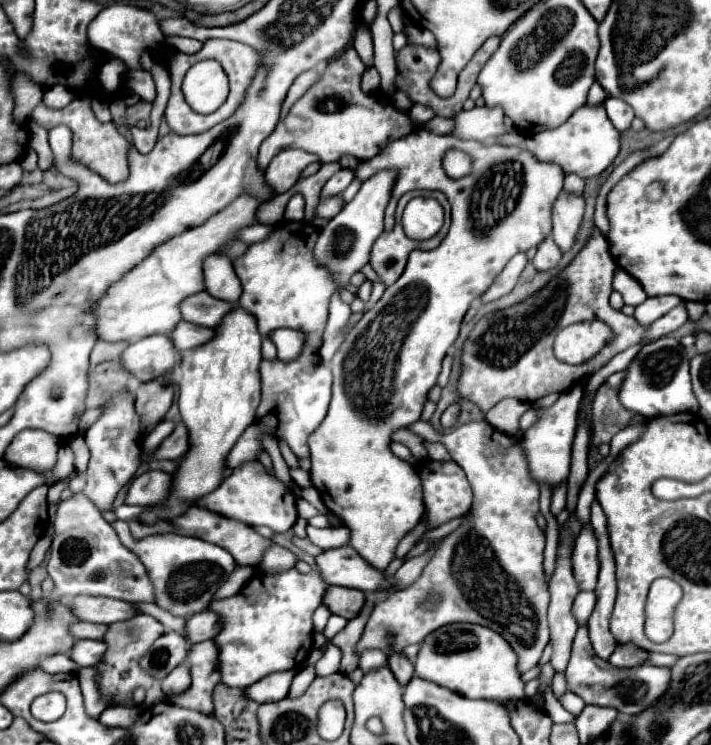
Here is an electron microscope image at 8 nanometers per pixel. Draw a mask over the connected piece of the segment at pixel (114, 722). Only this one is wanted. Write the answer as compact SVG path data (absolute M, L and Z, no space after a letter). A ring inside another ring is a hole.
M107 707L99 721L107 727L119 727L119 729L129 729L139 717L139 709L137 707L131 707L131 709L123 709L123 707Z

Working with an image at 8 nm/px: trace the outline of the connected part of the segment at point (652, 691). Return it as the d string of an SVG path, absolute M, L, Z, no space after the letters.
M579 629L573 641L573 651L565 671L565 679L567 679L567 691L579 695L587 705L615 707L619 713L633 717L633 713L641 713L645 705L653 705L653 701L657 701L657 693L661 693L665 685L669 685L669 669L655 667L649 663L631 669L611 667L593 651L587 629Z

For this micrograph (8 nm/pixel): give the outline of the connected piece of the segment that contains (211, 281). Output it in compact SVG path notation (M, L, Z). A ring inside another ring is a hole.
M213 253L203 261L205 291L217 299L237 303L241 297L241 283L235 275L231 259L223 253Z

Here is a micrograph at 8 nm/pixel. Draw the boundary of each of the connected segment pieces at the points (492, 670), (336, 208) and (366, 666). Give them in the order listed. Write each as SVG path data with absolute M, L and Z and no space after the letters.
M451 623L429 633L415 661L415 673L439 687L459 693L469 699L489 699L489 701L515 701L525 699L523 681L515 667L517 655L509 649L509 643L495 631L473 625L473 623Z
M331 195L331 197L323 197L319 201L319 207L317 207L317 215L319 217L335 217L337 213L341 213L345 207L343 199L339 195Z
M365 651L361 655L361 665L359 669L363 673L369 673L369 671L375 671L375 669L381 669L381 667L387 667L387 657L381 653L381 651Z

